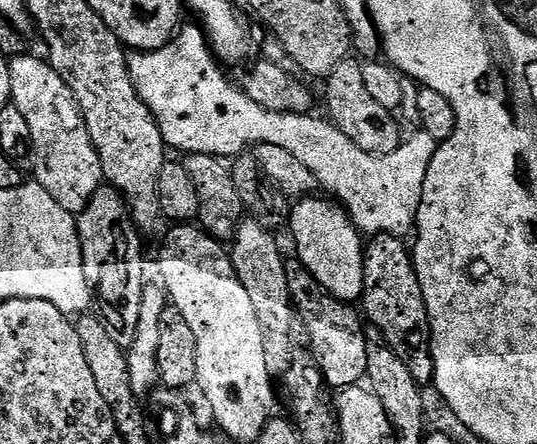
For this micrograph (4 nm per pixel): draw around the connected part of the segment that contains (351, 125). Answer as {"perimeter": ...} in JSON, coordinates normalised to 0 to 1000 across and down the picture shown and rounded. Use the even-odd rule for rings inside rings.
{"perimeter":[[[650,128],[635,149],[613,171],[607,171],[609,187],[609,245],[615,275],[624,279],[665,336],[680,336],[680,345],[698,349],[721,349],[732,345],[752,322],[754,297],[743,288],[737,252],[717,245],[687,209],[680,191],[680,164],[676,142],[667,131]]]}

